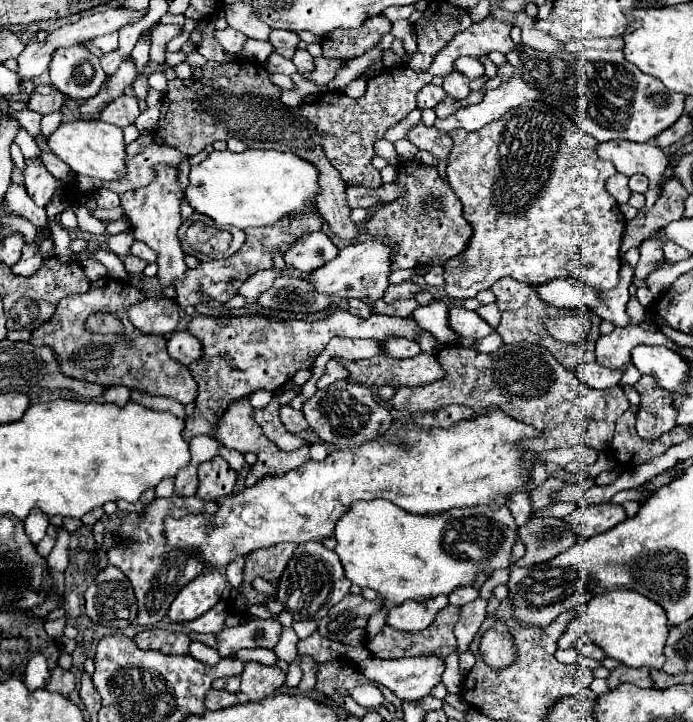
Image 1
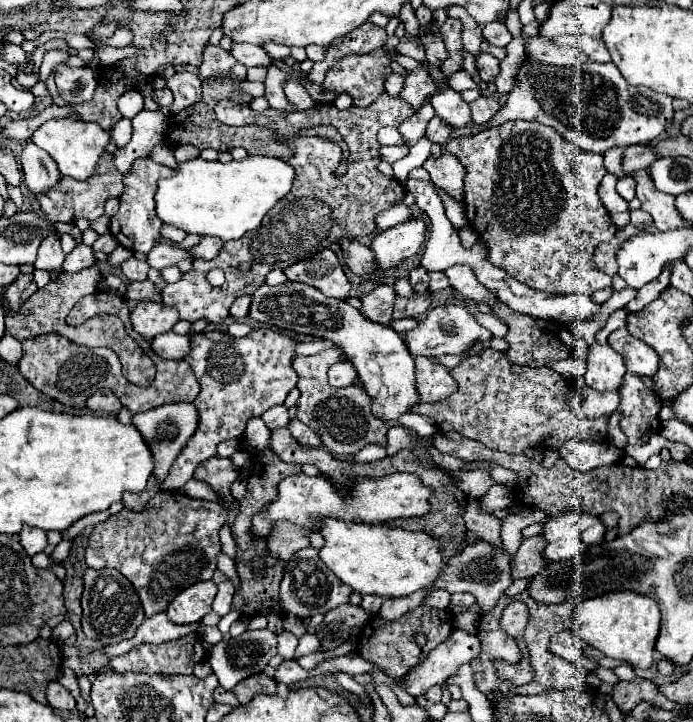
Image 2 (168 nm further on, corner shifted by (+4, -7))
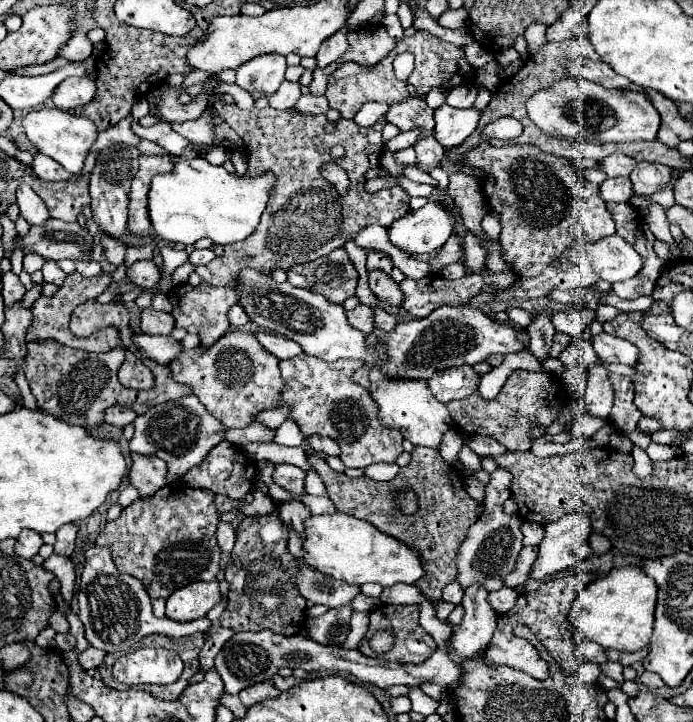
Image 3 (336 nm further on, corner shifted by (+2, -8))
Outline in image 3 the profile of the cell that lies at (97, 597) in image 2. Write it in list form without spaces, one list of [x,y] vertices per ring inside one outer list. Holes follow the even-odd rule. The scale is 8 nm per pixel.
[[[91,547],[85,553],[85,569],[81,573],[81,585],[79,585],[79,619],[85,625],[85,637],[87,641],[103,649],[105,653],[117,653],[131,649],[139,639],[151,633],[163,633],[171,637],[183,637],[193,633],[205,633],[211,627],[211,621],[207,617],[195,619],[191,623],[177,623],[171,619],[157,619],[151,613],[151,599],[143,587],[143,583],[131,575],[121,573],[113,567],[113,561],[109,557],[107,549]]]

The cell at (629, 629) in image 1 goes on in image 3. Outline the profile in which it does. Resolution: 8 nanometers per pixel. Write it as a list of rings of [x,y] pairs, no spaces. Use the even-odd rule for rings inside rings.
[[[613,567],[607,575],[589,583],[569,609],[571,623],[593,643],[621,653],[635,653],[649,647],[655,621],[657,583],[641,567]]]

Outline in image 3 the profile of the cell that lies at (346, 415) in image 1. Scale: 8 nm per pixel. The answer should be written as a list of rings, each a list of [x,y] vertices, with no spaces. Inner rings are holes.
[[[301,353],[293,359],[279,363],[285,379],[283,403],[291,405],[291,419],[301,427],[303,435],[331,437],[341,447],[341,459],[347,457],[347,467],[367,467],[371,463],[393,463],[403,451],[403,435],[395,429],[387,429],[377,419],[377,407],[371,393],[351,381],[355,365],[363,365],[353,359],[323,361],[313,355]]]

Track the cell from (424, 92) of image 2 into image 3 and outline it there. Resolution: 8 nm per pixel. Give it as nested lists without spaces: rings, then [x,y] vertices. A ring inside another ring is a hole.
[[[411,95],[401,103],[395,103],[387,111],[387,119],[407,131],[411,127],[423,127],[427,131],[433,129],[433,109],[427,105],[425,95]]]

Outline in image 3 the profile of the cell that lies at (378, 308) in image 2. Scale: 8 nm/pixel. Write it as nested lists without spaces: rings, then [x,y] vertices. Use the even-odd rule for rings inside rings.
[[[361,303],[357,309],[349,311],[347,317],[349,317],[349,323],[363,333],[371,333],[375,329],[375,311],[369,305]]]

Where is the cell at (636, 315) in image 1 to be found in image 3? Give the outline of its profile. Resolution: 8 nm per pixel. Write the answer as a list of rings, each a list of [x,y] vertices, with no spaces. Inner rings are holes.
[[[601,333],[593,337],[593,349],[599,359],[605,363],[623,363],[623,365],[637,365],[639,363],[639,349],[621,337],[613,337],[609,333]]]

